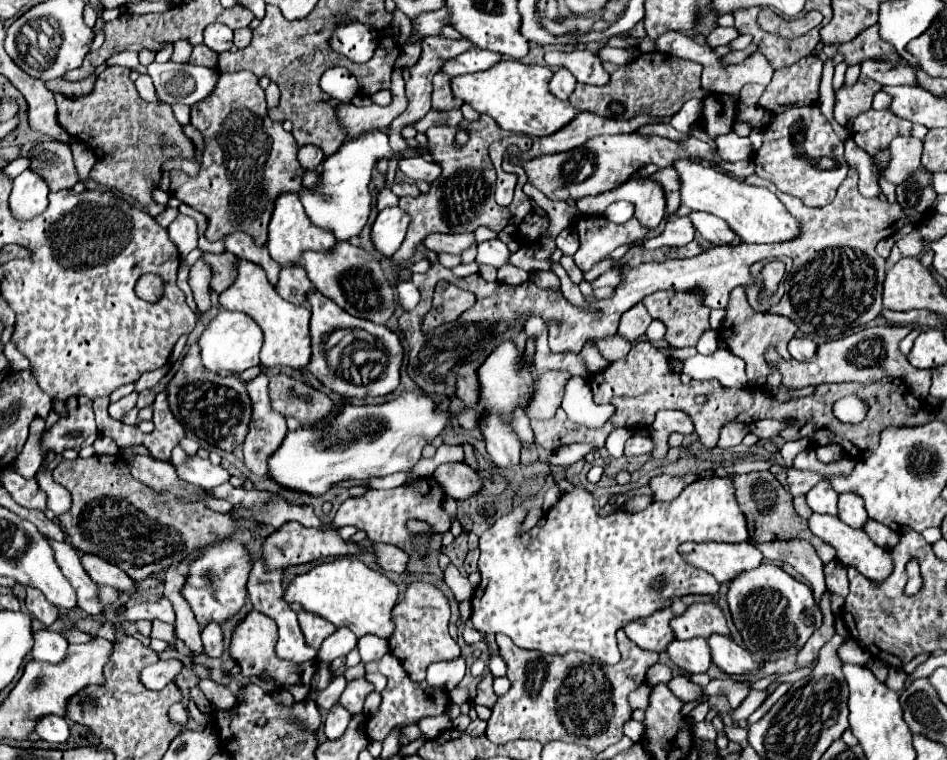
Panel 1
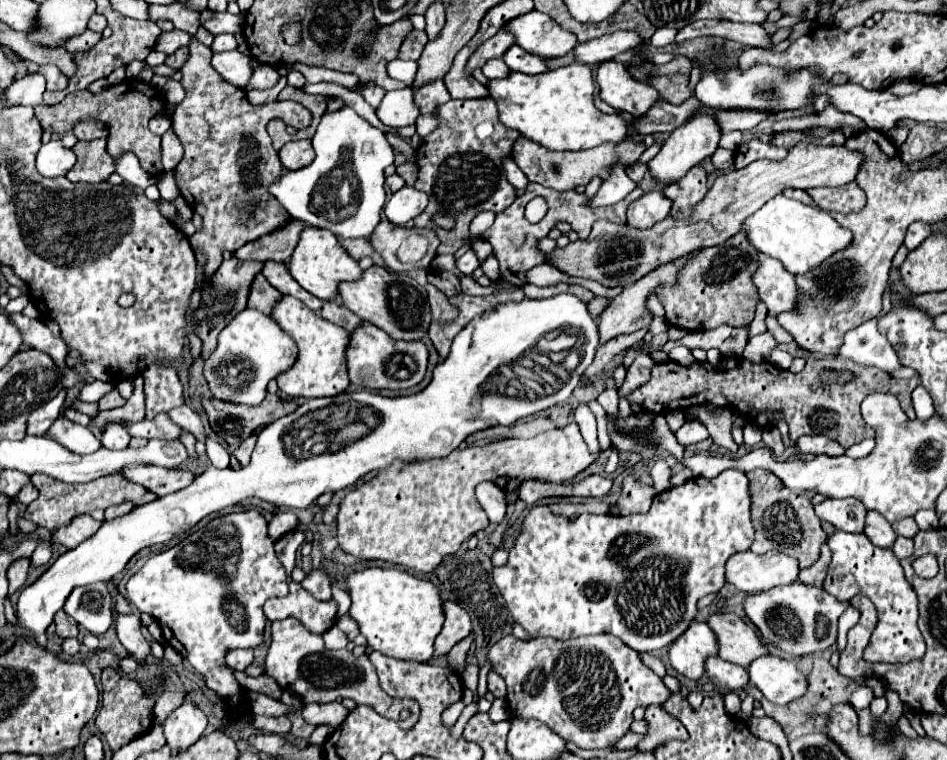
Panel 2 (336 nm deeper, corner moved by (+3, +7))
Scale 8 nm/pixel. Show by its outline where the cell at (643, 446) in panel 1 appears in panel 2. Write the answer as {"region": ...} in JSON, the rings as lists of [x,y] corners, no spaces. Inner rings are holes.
{"region":[[[688,421],[678,431],[674,431],[674,435],[676,435],[676,439],[678,439],[680,445],[688,447],[692,443],[704,441],[708,437],[708,431],[706,431],[706,427],[700,421]]]}

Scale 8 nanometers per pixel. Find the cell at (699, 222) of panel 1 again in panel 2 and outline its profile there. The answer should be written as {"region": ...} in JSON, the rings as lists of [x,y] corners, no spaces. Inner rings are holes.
{"region":[[[758,253],[758,267],[756,267],[756,275],[752,279],[754,279],[758,295],[766,303],[770,315],[778,315],[796,305],[794,275],[788,273],[780,261],[776,261],[764,253]]]}

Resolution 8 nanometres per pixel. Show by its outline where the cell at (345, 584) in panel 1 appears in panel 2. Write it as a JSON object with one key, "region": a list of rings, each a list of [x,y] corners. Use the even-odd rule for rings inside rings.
{"region":[[[368,567],[342,575],[342,583],[352,597],[348,615],[358,623],[368,647],[404,661],[430,661],[434,639],[442,629],[444,613],[438,589],[406,571]]]}

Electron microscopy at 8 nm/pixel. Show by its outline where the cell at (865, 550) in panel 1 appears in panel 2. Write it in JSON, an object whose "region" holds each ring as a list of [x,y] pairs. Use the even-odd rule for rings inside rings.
{"region":[[[834,531],[826,543],[832,551],[832,563],[824,579],[824,589],[838,601],[850,601],[858,593],[866,595],[878,611],[878,625],[872,633],[870,645],[864,649],[864,659],[882,663],[906,663],[922,657],[926,645],[916,625],[918,599],[906,581],[900,561],[894,557],[894,553],[890,549],[872,545],[864,533]]]}

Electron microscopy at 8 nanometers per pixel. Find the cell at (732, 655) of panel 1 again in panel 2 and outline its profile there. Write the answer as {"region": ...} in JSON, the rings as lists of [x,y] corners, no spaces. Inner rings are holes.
{"region":[[[764,655],[754,659],[748,667],[750,683],[754,683],[762,695],[776,703],[786,705],[806,693],[806,677],[794,665],[794,661]]]}

